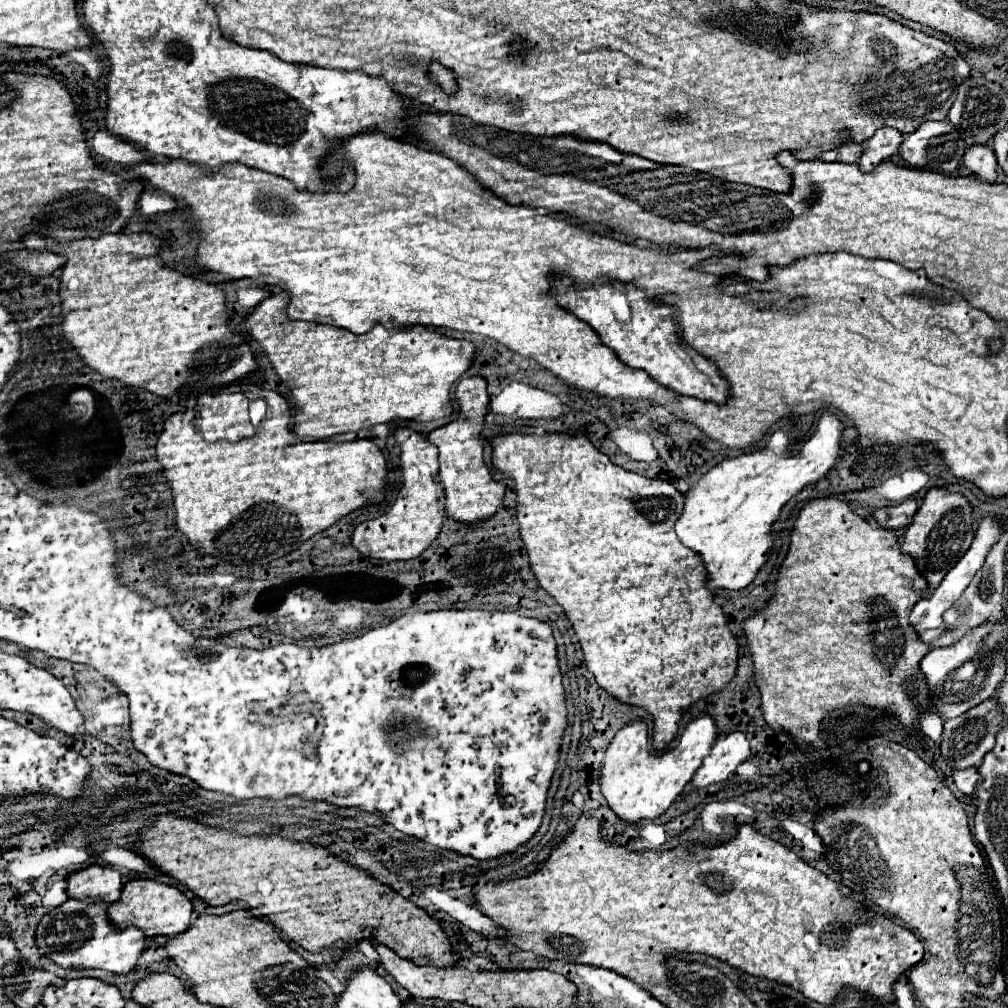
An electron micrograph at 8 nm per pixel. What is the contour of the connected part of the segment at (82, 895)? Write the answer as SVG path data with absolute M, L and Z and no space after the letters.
M91 864L67 878L67 894L85 902L103 900L111 904L121 896L121 874L111 866Z

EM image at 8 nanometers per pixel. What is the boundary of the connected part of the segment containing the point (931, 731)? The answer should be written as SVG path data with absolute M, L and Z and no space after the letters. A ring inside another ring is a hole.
M921 712L919 714L919 728L925 736L929 736L931 740L939 742L941 740L941 730L943 730L943 720L935 714L935 712Z

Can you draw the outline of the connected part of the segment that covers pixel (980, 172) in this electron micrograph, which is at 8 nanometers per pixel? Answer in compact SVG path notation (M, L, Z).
M969 146L963 156L963 164L977 174L981 180L995 182L997 178L997 160L991 146Z

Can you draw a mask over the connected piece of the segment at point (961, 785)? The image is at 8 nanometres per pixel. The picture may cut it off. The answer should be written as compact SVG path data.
M967 768L967 770L955 770L953 773L955 779L954 784L963 792L963 794L971 794L977 786L977 782L981 780L977 774L977 768Z

